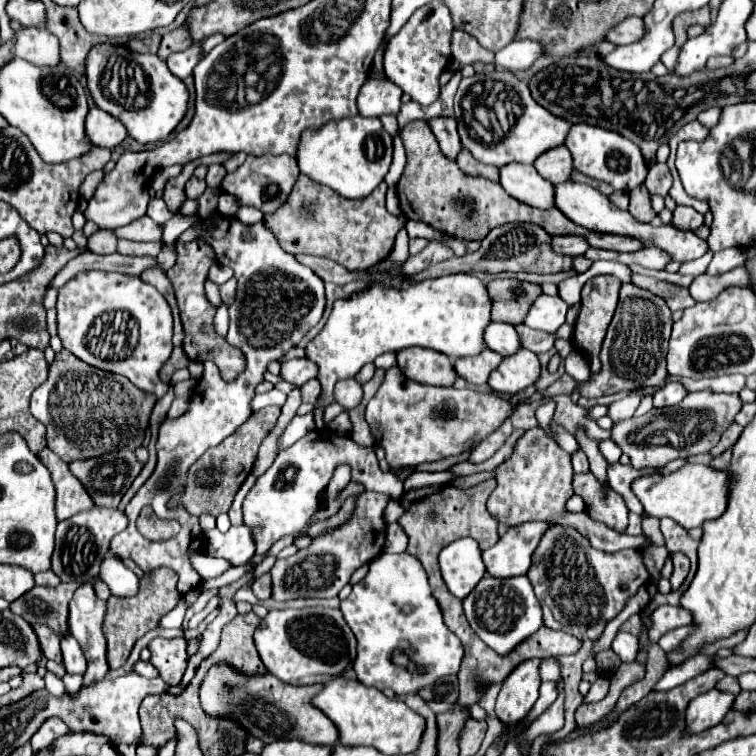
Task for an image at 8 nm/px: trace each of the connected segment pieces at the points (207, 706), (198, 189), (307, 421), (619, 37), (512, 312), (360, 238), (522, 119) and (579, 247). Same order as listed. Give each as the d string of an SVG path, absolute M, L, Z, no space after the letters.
M222 664L213 666L200 689L200 702L203 710L212 716L228 716L236 718L252 736L270 744L276 740L302 740L310 744L336 746L338 728L334 722L312 704L312 698L322 690L322 684L312 686L290 686L280 682L272 674L256 676L256 678L240 678L232 674L232 668Z
M190 178L186 182L186 198L198 198L204 192L204 182L200 182L198 178Z
M312 412L310 414L298 416L288 424L286 432L282 434L280 438L280 450L282 448L288 448L292 442L296 442L298 438L302 438L306 432L310 432L315 429L314 416Z
M626 18L624 22L620 22L620 26L612 28L610 34L608 34L608 42L614 42L616 46L622 46L622 44L634 44L638 40L642 40L646 34L646 28L644 28L644 22L642 18Z
M500 278L488 282L488 290L494 300L492 320L512 326L524 324L534 300L542 294L542 288L538 284Z
M302 174L288 202L274 214L264 216L264 224L270 226L288 254L312 254L334 260L348 270L366 270L392 250L398 230L406 222L406 218L392 216L386 210L386 188L386 182L382 182L368 198L346 200Z
M494 72L490 74L494 80L502 80L502 82L508 82L508 84L514 84L514 90L520 94L522 98L522 106L524 106L524 114L518 116L516 120L516 126L506 134L506 138L502 138L498 144L494 144L492 148L478 142L476 138L472 136L466 136L466 122L460 122L460 108L456 112L456 120L458 120L458 134L460 134L460 140L462 140L462 146L466 150L472 152L472 156L482 162L482 164L490 164L490 166L496 166L496 168L502 168L506 166L508 162L520 162L520 164L534 164L534 160L544 154L546 150L550 148L556 148L556 146L562 146L570 128L572 128L572 122L564 120L564 118L558 118L554 116L552 112L544 110L542 106L538 106L538 102L530 96L530 90L528 90L528 82L522 82L518 80L516 76L508 74L508 72Z
M570 234L570 236L554 236L552 238L552 250L562 256L580 256L588 248L590 248L588 242L584 242L584 238L580 238L580 236Z

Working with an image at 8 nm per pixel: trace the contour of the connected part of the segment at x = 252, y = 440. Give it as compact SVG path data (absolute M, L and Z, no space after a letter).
M268 406L264 410L254 412L252 418L248 418L248 422L240 426L240 430L236 430L230 438L222 440L218 446L206 450L206 454L200 456L196 464L192 464L192 470L188 472L188 486L182 496L182 502L188 508L188 512L196 516L200 514L218 516L222 512L228 512L234 494L238 492L238 488L242 486L242 482L248 478L252 470L252 464L258 456L258 448L262 440L274 428L278 416L280 416L278 406Z

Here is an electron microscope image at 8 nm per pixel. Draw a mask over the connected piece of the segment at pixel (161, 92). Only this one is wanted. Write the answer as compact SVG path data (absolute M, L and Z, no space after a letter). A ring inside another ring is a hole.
M100 44L88 54L86 78L98 108L124 122L128 134L140 144L162 142L188 112L188 88L176 78L164 60L152 54L138 54L126 46Z

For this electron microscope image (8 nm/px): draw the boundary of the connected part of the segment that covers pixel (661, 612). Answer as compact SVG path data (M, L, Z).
M658 606L654 612L652 612L652 628L648 630L648 640L652 644L658 642L658 638L668 632L668 630L674 630L674 628L680 628L680 626L686 626L692 622L692 612L688 612L686 608L682 606Z

